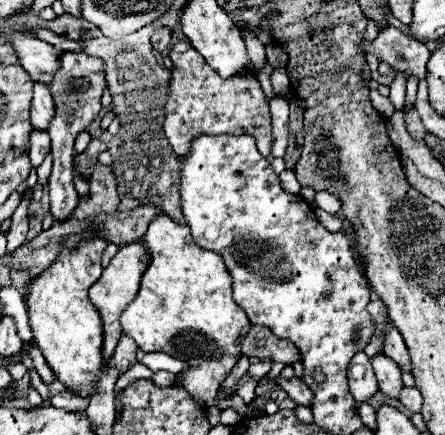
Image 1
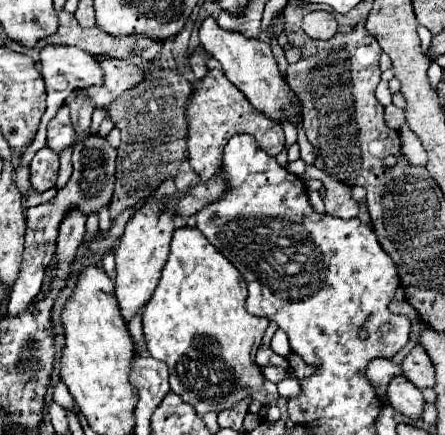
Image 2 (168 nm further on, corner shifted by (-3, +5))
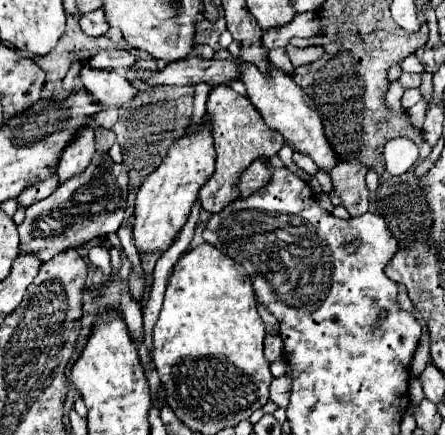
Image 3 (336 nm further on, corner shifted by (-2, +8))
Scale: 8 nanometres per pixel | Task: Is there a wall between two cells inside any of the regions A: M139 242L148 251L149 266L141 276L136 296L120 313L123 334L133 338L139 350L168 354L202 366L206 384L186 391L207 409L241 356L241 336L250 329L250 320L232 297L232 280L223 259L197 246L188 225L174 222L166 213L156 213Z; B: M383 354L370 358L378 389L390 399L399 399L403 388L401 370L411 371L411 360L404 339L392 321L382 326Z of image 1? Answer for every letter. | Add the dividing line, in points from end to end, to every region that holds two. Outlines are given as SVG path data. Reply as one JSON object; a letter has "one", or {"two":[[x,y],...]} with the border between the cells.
{"A":"one","B":{"two":[[383,353],[388,355],[402,369]]}}

